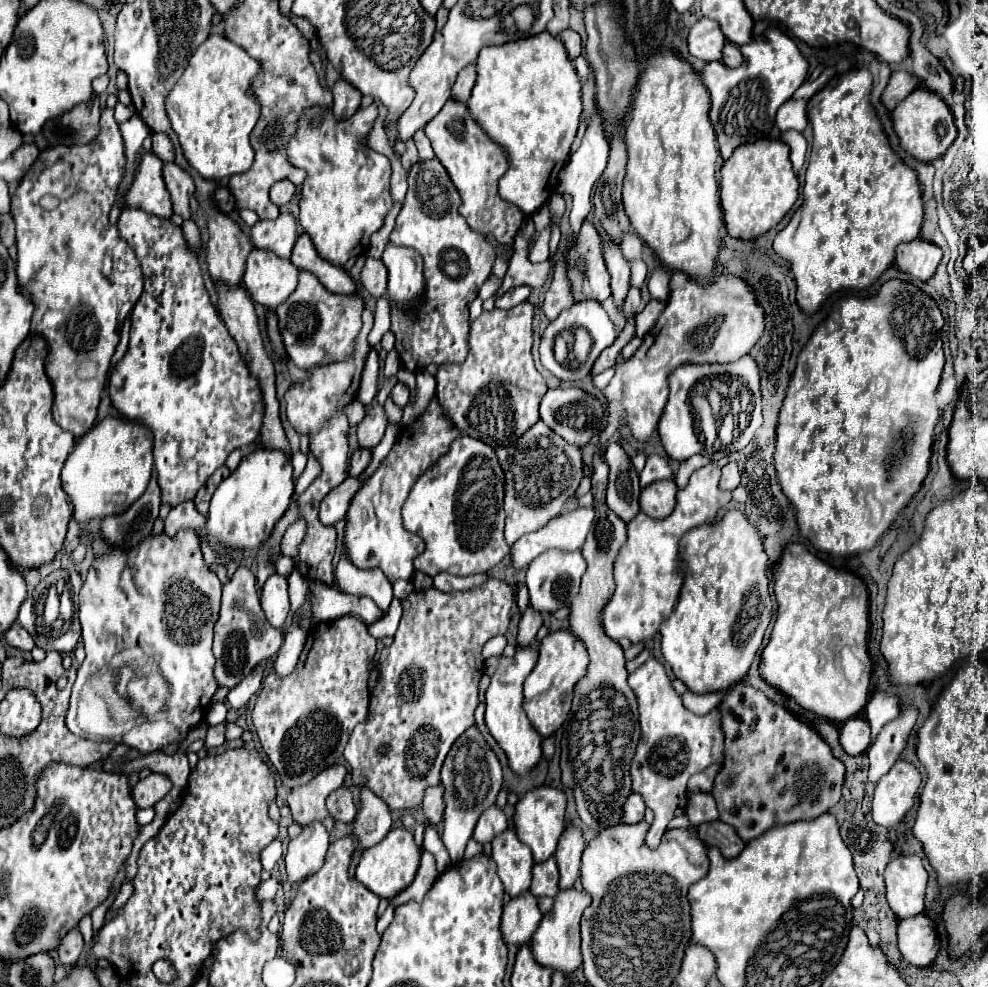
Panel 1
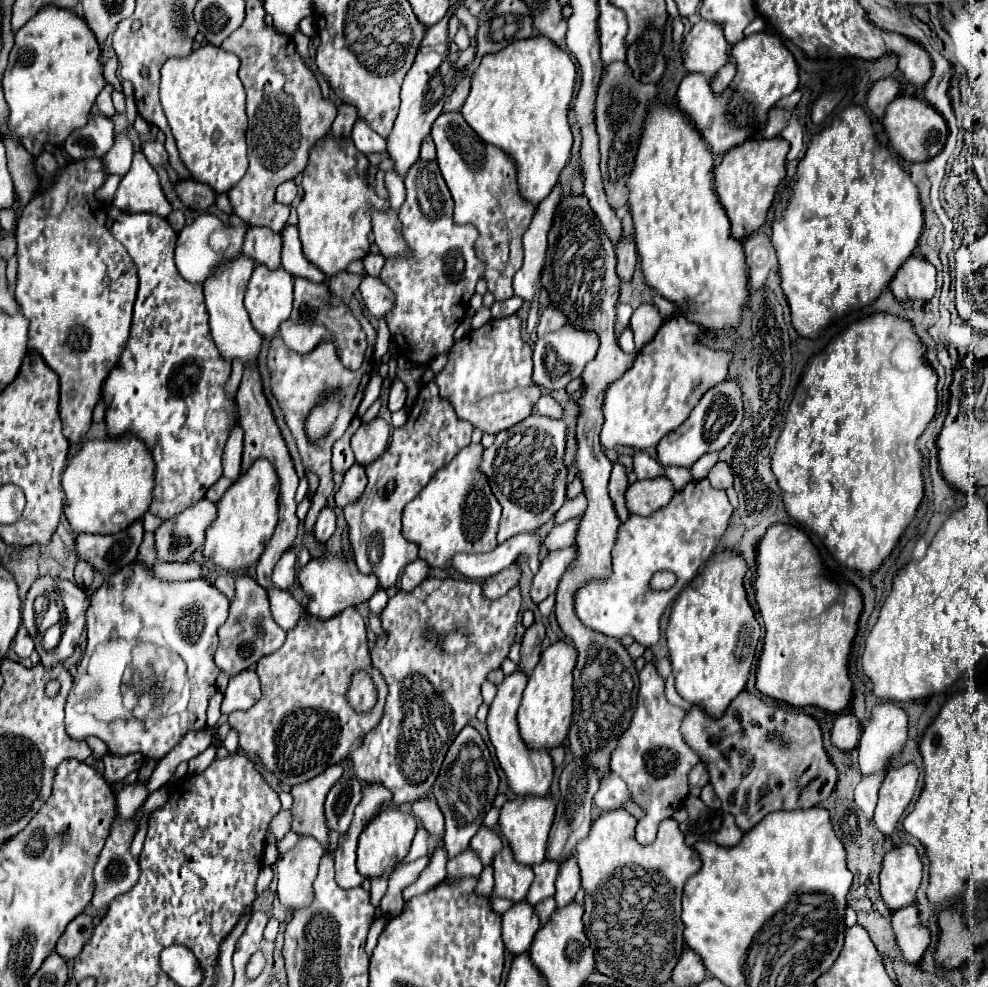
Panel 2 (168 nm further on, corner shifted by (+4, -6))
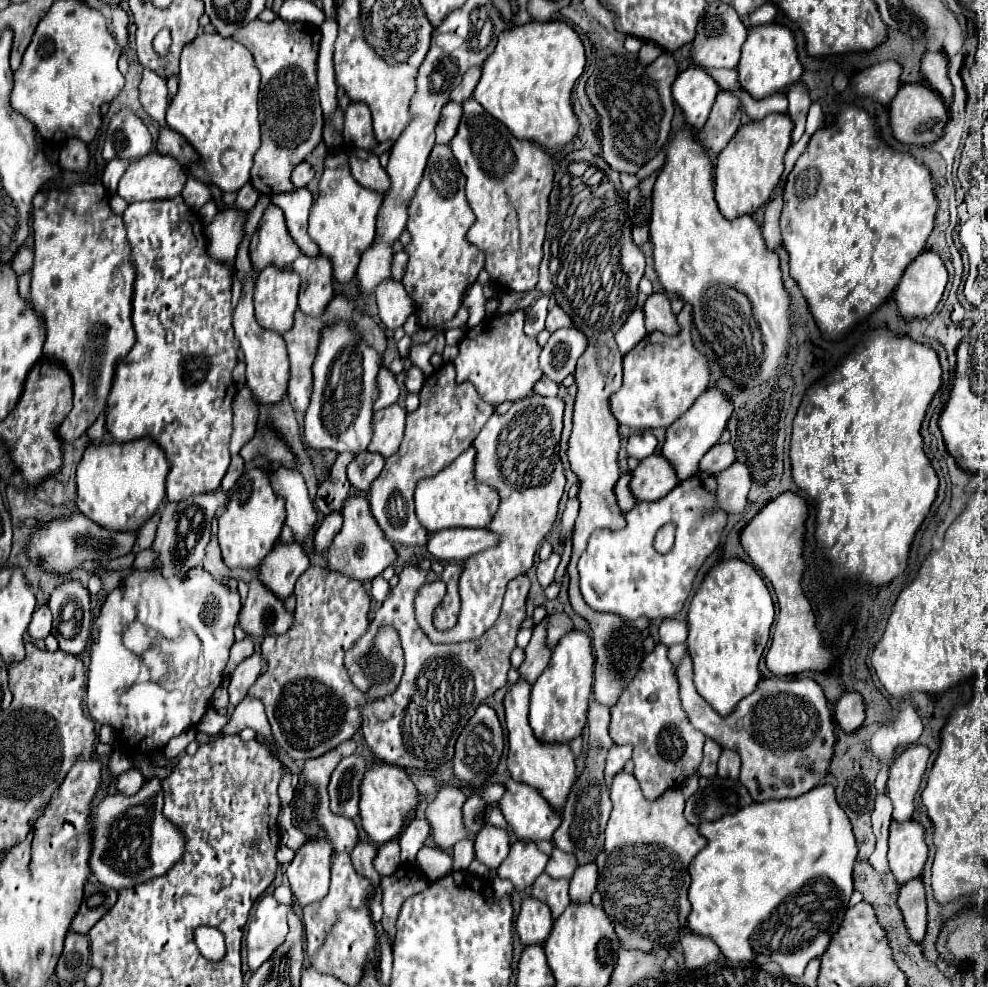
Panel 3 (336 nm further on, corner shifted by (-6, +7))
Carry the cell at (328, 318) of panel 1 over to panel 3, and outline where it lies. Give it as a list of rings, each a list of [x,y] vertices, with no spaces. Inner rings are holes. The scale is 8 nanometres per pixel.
[[[299,255],[291,267],[301,277],[299,311],[305,317],[321,317],[325,307],[333,299],[333,267],[331,267],[331,261],[323,255],[317,255],[317,257]]]

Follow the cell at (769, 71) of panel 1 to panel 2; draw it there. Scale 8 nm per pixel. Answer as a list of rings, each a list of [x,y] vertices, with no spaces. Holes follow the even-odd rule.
[[[759,32],[743,38],[731,48],[731,58],[735,60],[737,74],[721,96],[715,96],[709,88],[709,80],[699,74],[687,74],[677,90],[679,110],[695,124],[715,156],[723,156],[735,144],[749,138],[759,138],[767,122],[767,112],[779,98],[795,92],[799,82],[795,58],[775,34]]]

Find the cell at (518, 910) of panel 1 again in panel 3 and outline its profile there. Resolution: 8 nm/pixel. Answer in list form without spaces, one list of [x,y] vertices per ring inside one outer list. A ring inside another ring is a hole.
[[[527,897],[521,905],[521,911],[515,921],[517,935],[523,945],[533,945],[533,943],[543,943],[553,927],[551,911],[549,907],[533,897]]]

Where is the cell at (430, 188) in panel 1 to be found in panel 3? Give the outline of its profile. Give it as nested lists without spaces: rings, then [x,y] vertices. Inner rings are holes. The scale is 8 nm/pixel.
[[[435,145],[409,205],[407,231],[411,233],[411,241],[405,245],[409,261],[401,279],[415,303],[421,329],[441,331],[441,327],[455,317],[465,291],[477,281],[479,271],[485,267],[485,255],[465,237],[473,223],[475,215],[465,199],[465,177],[459,163],[449,145]]]

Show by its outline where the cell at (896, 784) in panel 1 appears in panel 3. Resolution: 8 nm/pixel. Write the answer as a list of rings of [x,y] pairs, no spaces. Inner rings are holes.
[[[925,745],[907,747],[895,761],[889,771],[887,793],[893,803],[893,819],[909,821],[913,813],[915,793],[919,791],[923,773],[927,769],[929,749]]]

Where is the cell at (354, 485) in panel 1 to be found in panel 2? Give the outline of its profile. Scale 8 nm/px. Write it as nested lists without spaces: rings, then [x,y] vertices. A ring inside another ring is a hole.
[[[331,508],[321,510],[313,532],[315,532],[317,542],[327,542],[331,538],[331,534],[335,532],[335,512]]]

